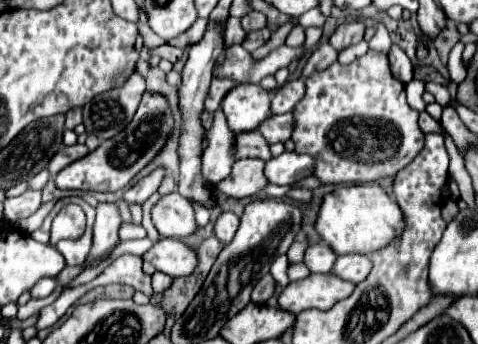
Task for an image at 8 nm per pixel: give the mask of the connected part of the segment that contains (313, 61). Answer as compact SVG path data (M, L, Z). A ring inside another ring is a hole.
M322 43L318 45L318 49L308 57L308 63L302 71L304 77L308 77L308 73L314 73L314 71L320 71L320 69L326 69L328 65L332 65L338 57L338 51L330 45L330 43Z

